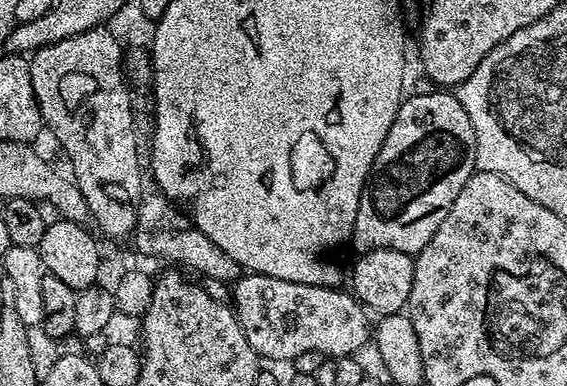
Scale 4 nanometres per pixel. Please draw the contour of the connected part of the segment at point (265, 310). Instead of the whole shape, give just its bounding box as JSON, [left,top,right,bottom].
[231,273,371,364]

